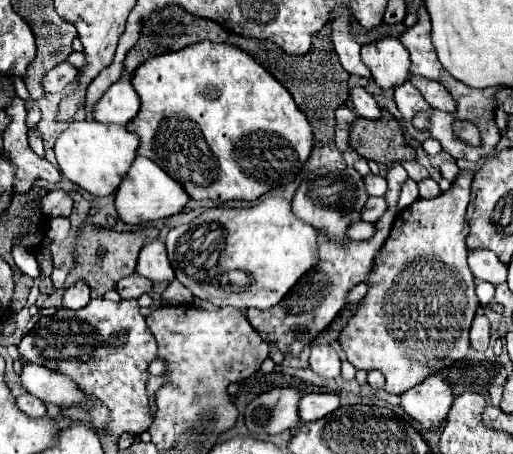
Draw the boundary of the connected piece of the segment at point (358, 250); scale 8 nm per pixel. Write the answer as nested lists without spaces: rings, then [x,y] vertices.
[[[395,164],[393,168],[389,168],[385,178],[387,178],[387,186],[389,186],[389,190],[383,196],[387,200],[387,212],[375,222],[377,232],[373,234],[373,238],[349,240],[349,242],[323,242],[317,250],[319,252],[317,266],[313,266],[307,274],[303,274],[303,278],[291,288],[291,292],[279,304],[275,304],[269,310],[257,310],[257,308],[247,310],[247,318],[249,318],[251,326],[255,330],[271,330],[269,334],[261,332],[261,336],[267,342],[269,342],[269,338],[273,338],[277,348],[283,354],[299,354],[303,350],[303,346],[309,346],[311,340],[321,330],[325,330],[333,322],[333,318],[339,314],[339,310],[345,306],[345,294],[355,284],[363,282],[365,276],[369,274],[371,262],[373,262],[377,250],[383,246],[385,238],[389,236],[389,230],[397,216],[397,200],[399,200],[401,186],[407,180],[407,172],[403,170],[401,164]]]

